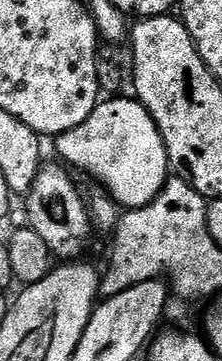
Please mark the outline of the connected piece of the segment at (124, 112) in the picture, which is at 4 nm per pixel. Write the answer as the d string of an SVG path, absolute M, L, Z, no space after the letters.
M114 95L106 101L99 100L98 106L72 131L56 138L58 153L67 166L75 165L90 177L95 177L110 192L110 197L90 197L88 208L95 226L113 230L117 226L120 209L139 209L166 186L172 170L164 147L164 139L152 119L152 115L133 96Z

